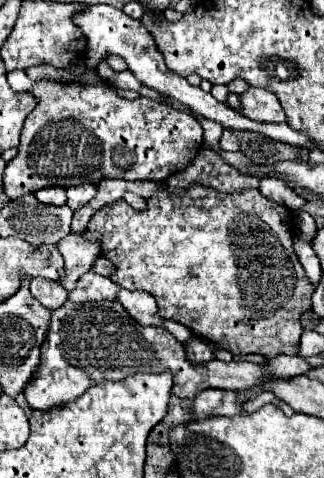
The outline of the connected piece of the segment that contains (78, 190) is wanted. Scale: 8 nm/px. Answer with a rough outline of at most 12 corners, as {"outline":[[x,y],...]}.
{"outline":[[90,182],[68,188],[68,206],[78,210],[96,196]]}

